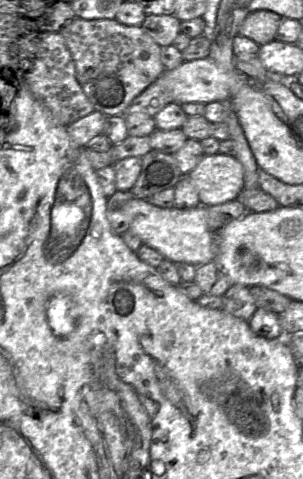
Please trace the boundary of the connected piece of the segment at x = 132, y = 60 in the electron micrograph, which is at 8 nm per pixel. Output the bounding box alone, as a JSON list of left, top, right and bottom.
[60,17,166,117]

